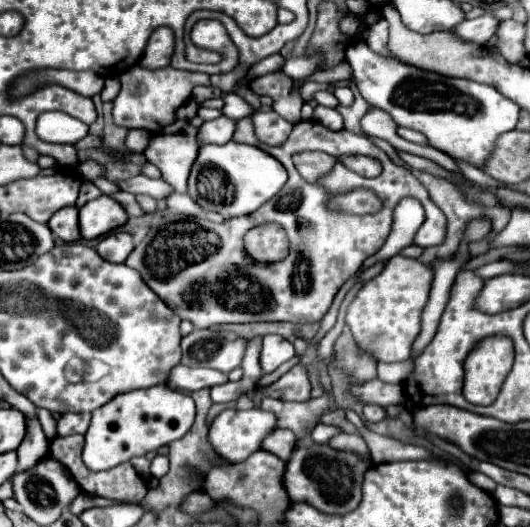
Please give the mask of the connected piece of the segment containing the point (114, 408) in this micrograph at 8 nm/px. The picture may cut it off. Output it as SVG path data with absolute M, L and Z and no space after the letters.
M154 385L148 389L134 389L122 393L96 409L86 433L82 459L92 471L106 471L132 457L156 451L180 439L194 423L194 401L190 395L170 389L168 385Z

